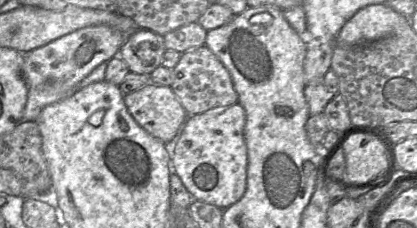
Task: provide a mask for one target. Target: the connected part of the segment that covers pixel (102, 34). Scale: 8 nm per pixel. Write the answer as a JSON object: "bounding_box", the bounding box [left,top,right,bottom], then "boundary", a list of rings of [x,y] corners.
{"bounding_box":[22,25,128,87],"boundary":[[[92,25],[65,34],[24,54],[22,75],[29,87],[48,82],[79,83],[99,64],[119,55],[128,35],[108,25]]]}

